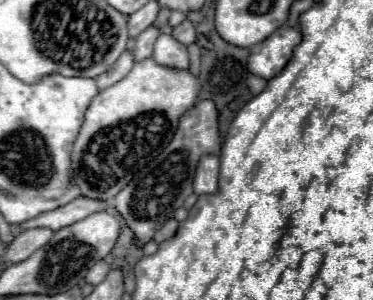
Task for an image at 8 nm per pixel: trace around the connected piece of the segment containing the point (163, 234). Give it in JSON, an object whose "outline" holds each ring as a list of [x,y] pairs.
{"outline":[[[168,220],[168,222],[166,222],[166,224],[156,232],[154,242],[156,242],[156,244],[162,244],[162,242],[168,240],[170,236],[174,236],[176,230],[178,230],[178,222],[176,222],[176,220]]]}

